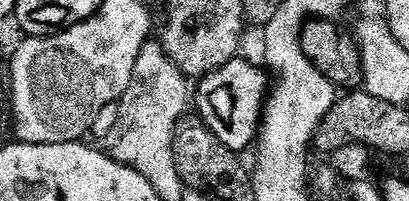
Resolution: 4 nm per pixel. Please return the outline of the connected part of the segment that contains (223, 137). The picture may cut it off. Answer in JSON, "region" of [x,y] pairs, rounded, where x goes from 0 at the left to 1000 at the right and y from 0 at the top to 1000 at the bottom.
{"region":[[[597,284],[565,294],[548,333],[496,378],[474,433],[474,552],[489,597],[553,721],[553,741],[597,761],[606,726],[623,716],[641,627],[650,478],[660,448],[660,393],[643,348],[633,353]]]}

